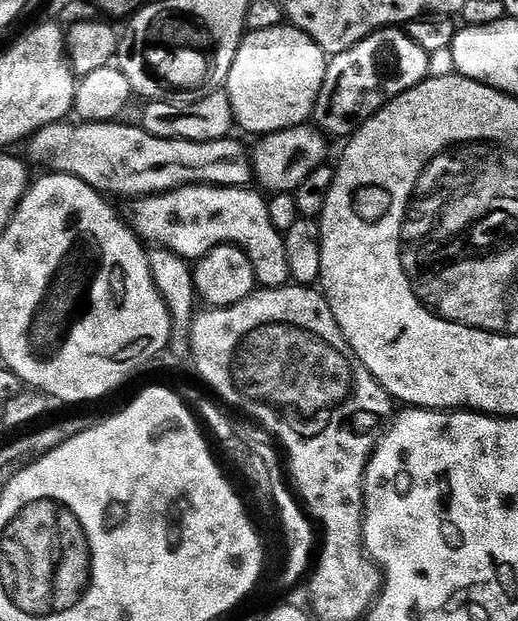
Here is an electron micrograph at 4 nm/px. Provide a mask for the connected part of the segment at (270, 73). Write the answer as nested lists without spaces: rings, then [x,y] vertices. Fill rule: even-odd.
[[[291,24],[245,33],[226,83],[226,93],[232,105],[235,125],[239,129],[241,126],[242,129],[249,130],[250,133],[256,134],[255,136],[305,125],[311,119],[312,109],[316,107],[318,92],[322,92],[329,61],[329,55],[325,54],[322,48],[318,48],[318,44],[310,40],[310,36],[306,36]]]

